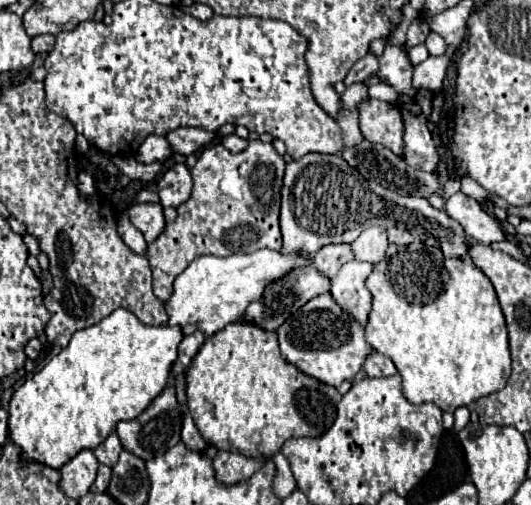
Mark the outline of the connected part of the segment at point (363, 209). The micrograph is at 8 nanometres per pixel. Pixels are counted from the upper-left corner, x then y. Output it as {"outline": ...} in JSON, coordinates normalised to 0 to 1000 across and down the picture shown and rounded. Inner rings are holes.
{"outline":[[[578,303],[563,319],[540,323],[537,362],[529,374],[529,461],[533,505],[593,505],[605,489],[623,481],[665,481],[691,450],[763,450],[812,489],[834,493],[846,509],[872,509],[872,477],[879,477],[872,450],[838,418],[823,418],[797,390],[759,390],[736,374],[684,358],[642,307]]]}

